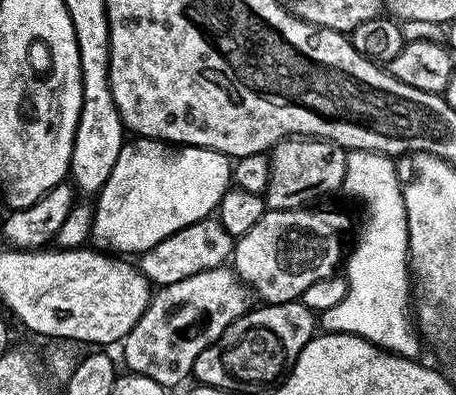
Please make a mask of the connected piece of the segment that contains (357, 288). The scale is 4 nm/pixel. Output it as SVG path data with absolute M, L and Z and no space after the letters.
M374 150L349 151L342 190L366 205L366 223L354 251L351 254L349 251L344 262L347 294L335 307L320 314L321 329L331 334L355 334L379 350L417 359L419 335L411 315L410 318L406 315L406 305L412 302L412 279L408 269L410 237L395 159Z

